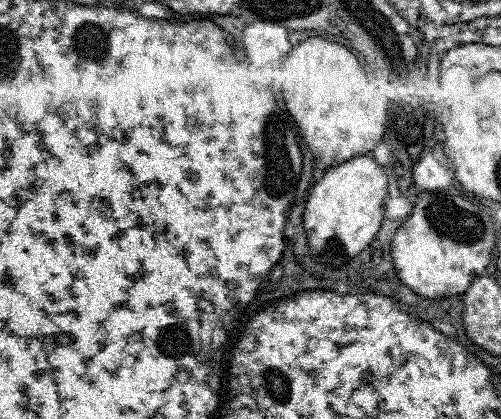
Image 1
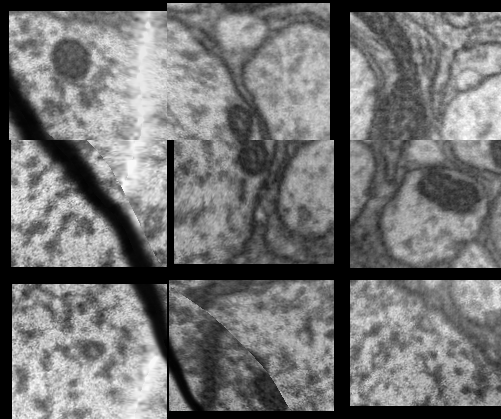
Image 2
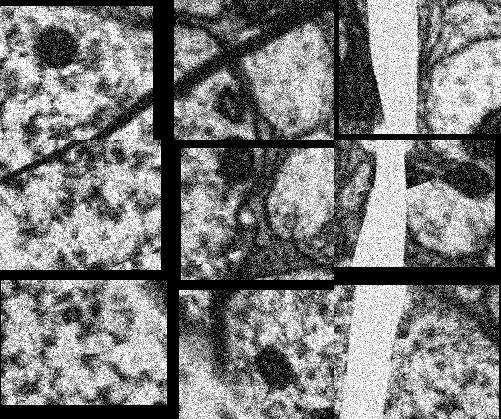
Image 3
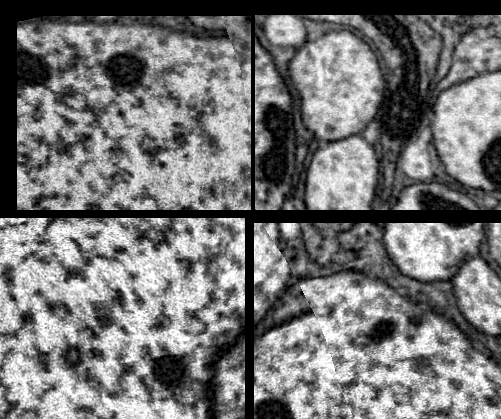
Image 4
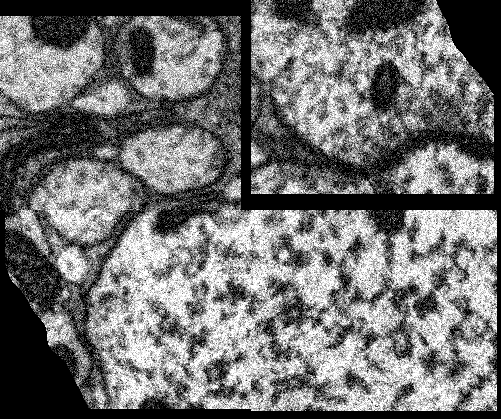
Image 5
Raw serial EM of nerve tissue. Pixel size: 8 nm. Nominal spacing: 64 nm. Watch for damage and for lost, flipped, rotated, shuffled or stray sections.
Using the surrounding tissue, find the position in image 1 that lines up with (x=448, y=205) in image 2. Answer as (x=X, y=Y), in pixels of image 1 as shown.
(x=456, y=232)

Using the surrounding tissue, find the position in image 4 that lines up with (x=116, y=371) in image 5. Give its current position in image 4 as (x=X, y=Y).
(x=181, y=43)

